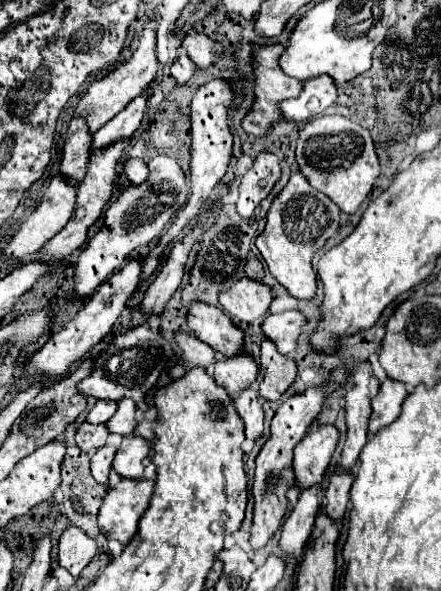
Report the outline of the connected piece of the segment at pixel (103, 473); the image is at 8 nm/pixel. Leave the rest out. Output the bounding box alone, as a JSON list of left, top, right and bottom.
[90,445,116,483]

